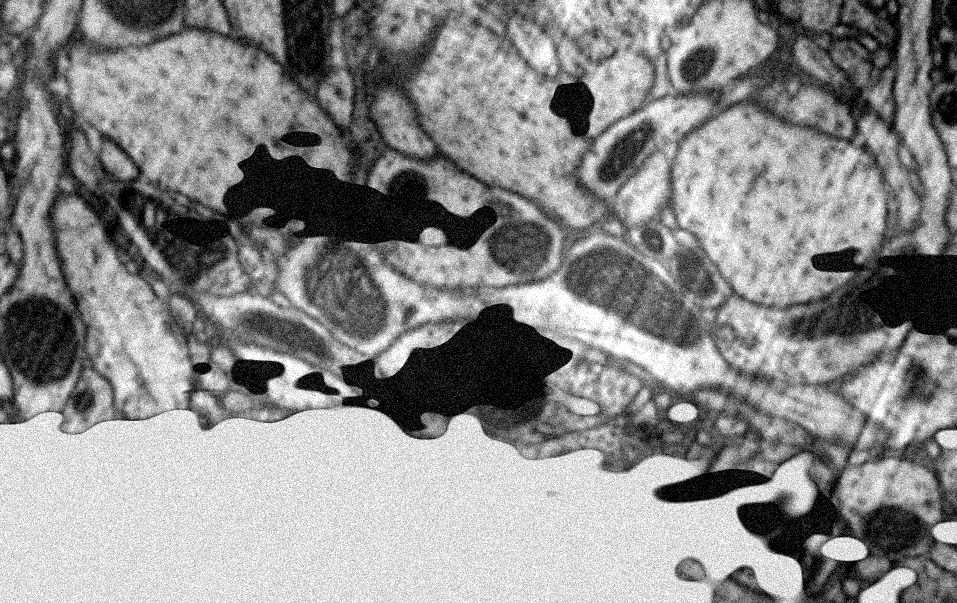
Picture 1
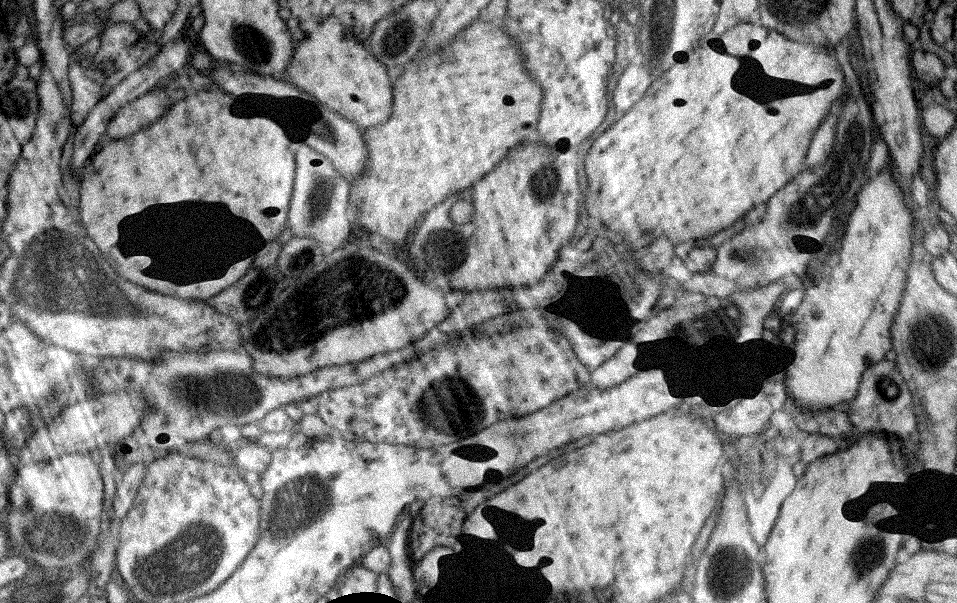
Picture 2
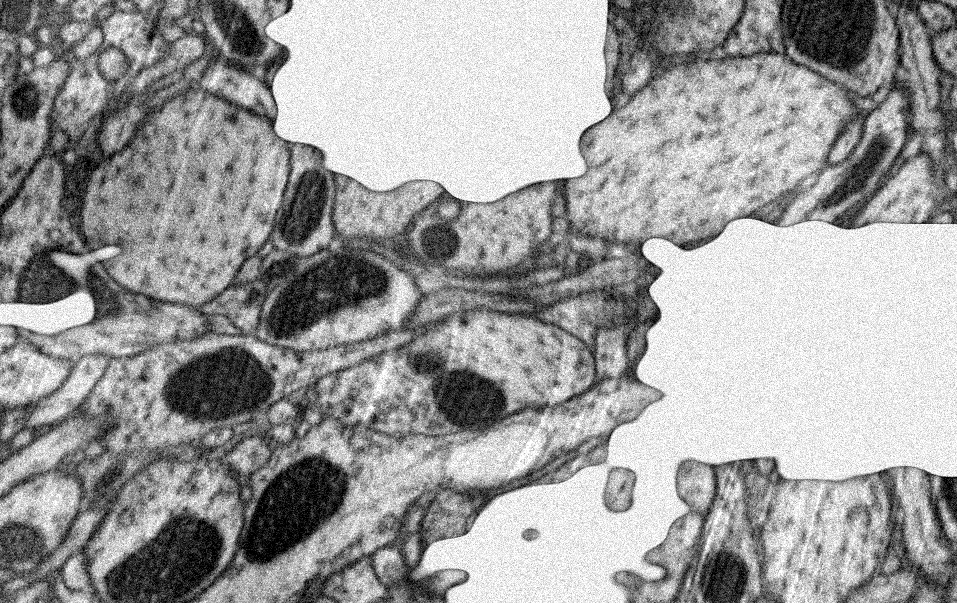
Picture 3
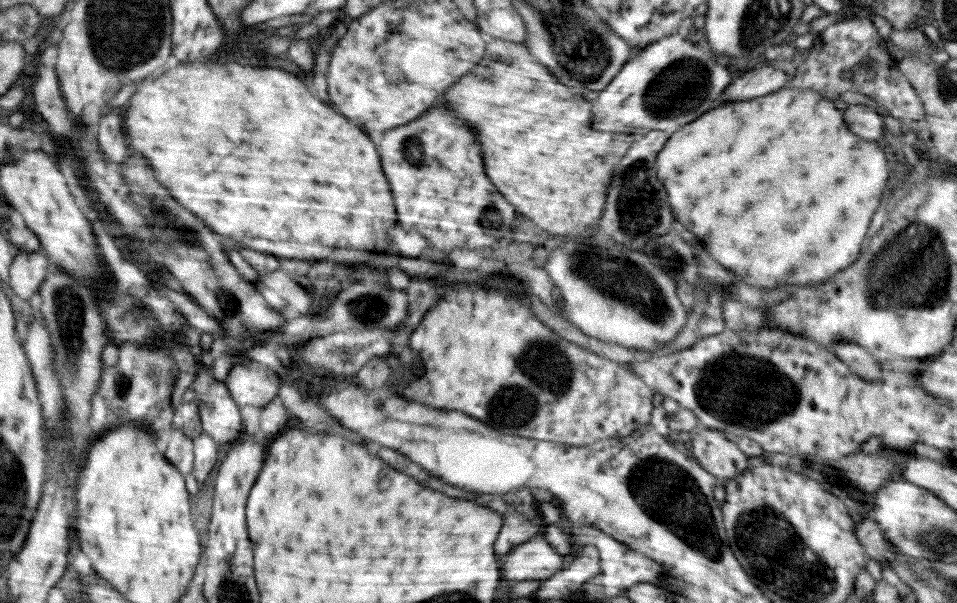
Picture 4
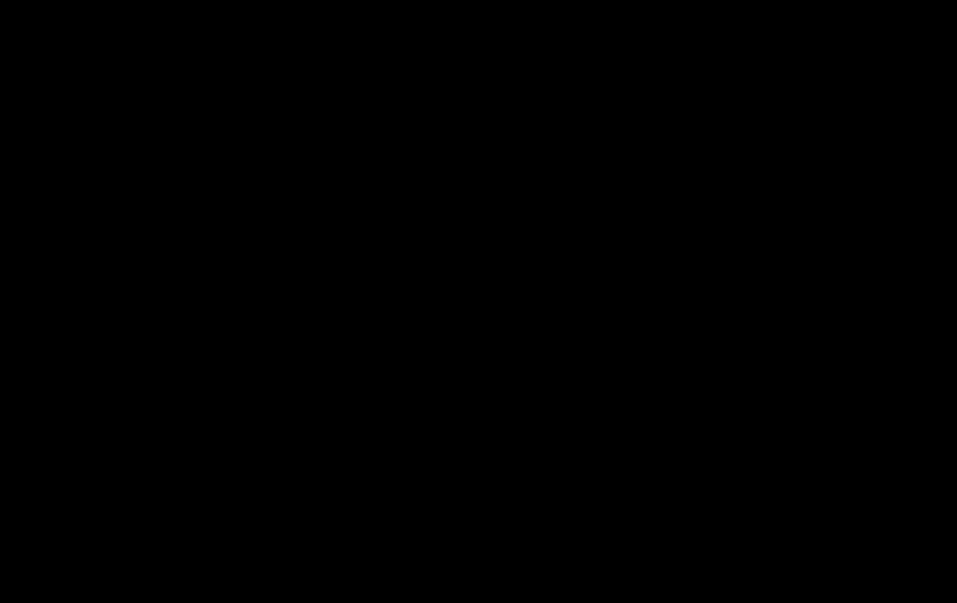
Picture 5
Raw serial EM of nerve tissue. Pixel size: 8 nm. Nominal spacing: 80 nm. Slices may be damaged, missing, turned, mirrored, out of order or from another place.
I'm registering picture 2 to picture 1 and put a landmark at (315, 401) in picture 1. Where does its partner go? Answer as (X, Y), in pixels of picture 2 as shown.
(655, 401)

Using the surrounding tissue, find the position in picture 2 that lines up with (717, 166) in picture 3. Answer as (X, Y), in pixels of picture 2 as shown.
(710, 167)

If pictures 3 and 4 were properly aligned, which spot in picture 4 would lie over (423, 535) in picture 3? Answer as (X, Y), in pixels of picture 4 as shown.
(547, 528)

